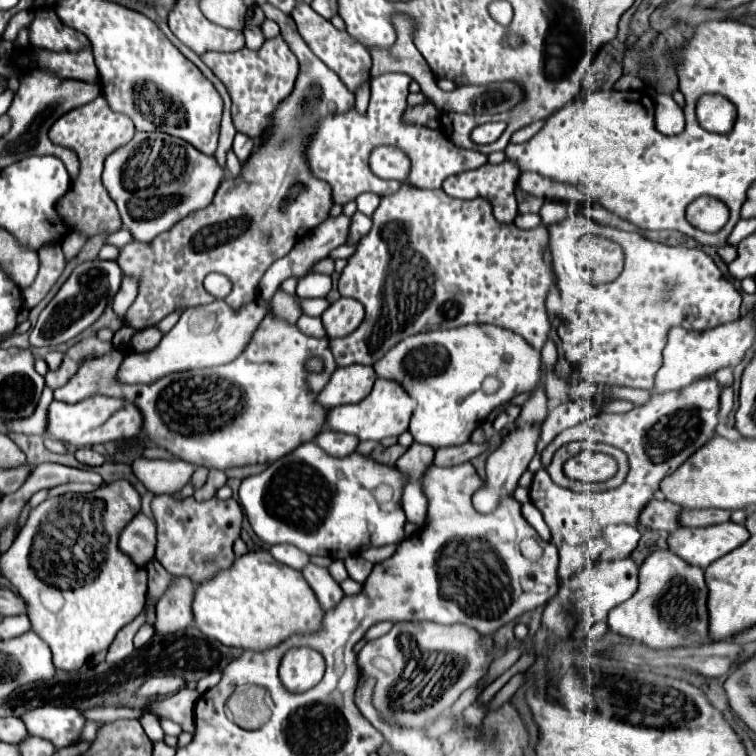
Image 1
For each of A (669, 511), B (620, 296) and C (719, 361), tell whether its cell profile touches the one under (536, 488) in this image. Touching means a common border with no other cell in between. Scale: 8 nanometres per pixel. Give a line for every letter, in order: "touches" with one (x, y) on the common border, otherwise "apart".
A: touches (641, 513)
B: touches (592, 416)
C: touches (684, 386)

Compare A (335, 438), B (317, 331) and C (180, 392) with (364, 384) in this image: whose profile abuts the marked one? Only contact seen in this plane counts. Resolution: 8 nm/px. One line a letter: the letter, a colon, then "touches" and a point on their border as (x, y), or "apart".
A: apart
B: apart
C: touches (321, 389)

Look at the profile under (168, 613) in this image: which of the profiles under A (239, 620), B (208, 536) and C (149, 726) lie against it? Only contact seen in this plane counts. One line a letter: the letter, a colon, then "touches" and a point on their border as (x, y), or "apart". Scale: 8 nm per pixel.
A: touches (191, 605)
B: touches (187, 576)
C: apart

